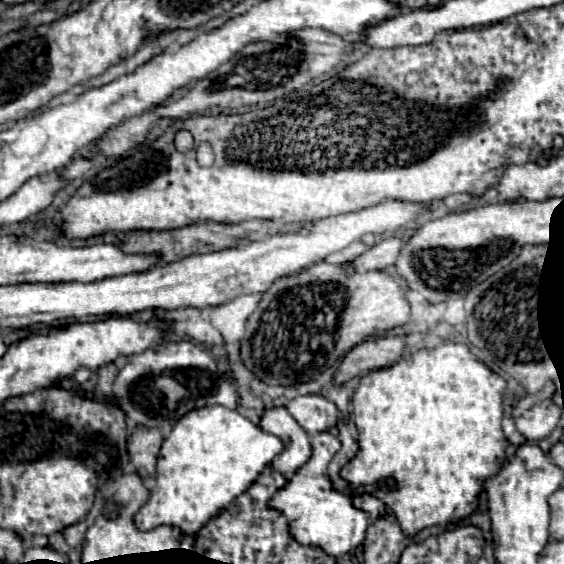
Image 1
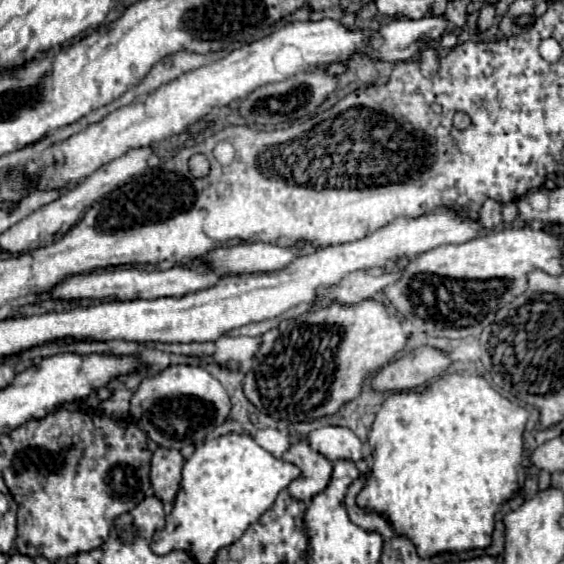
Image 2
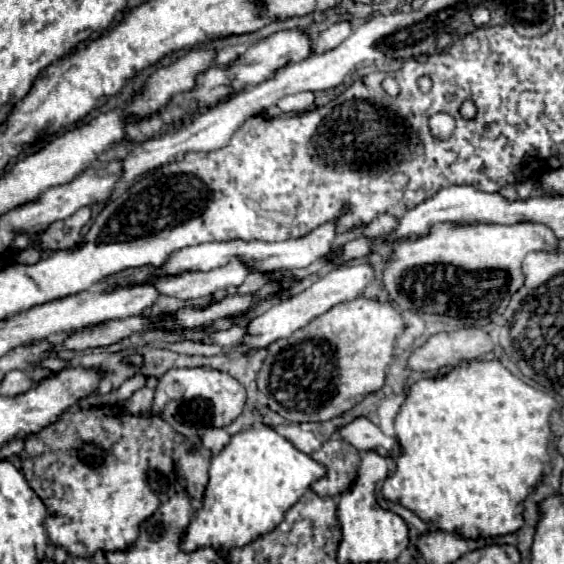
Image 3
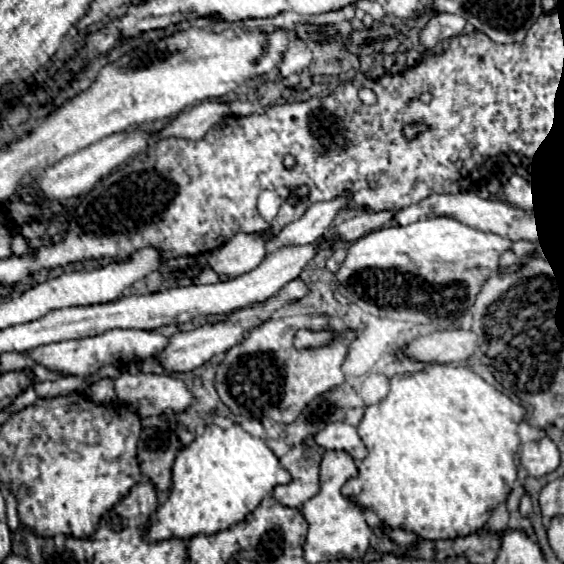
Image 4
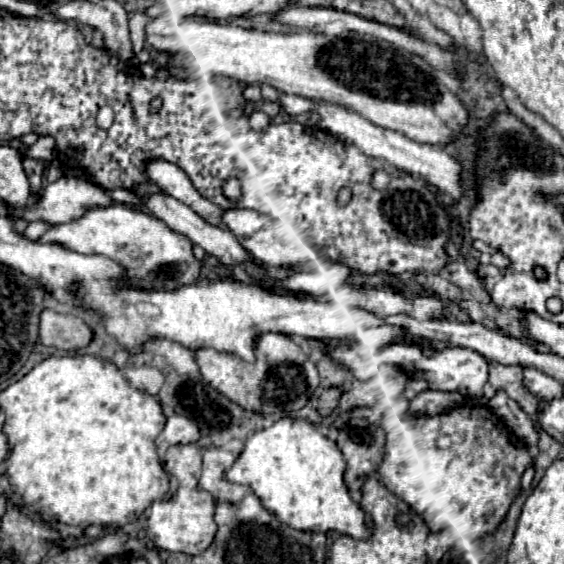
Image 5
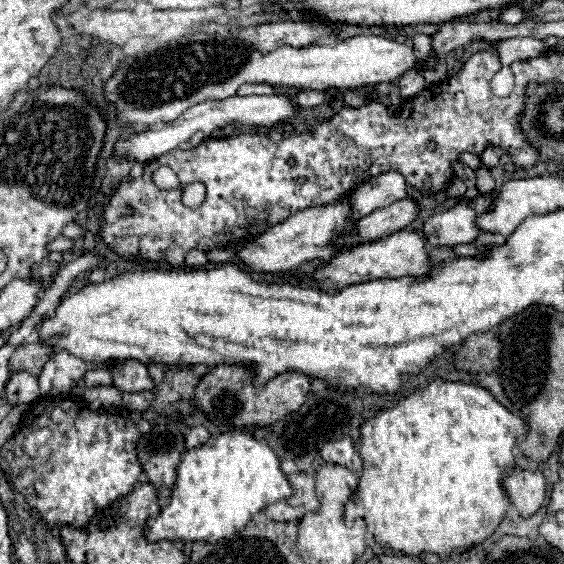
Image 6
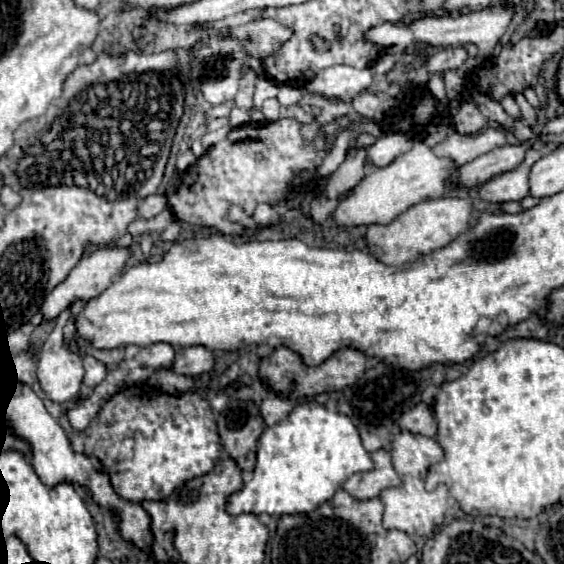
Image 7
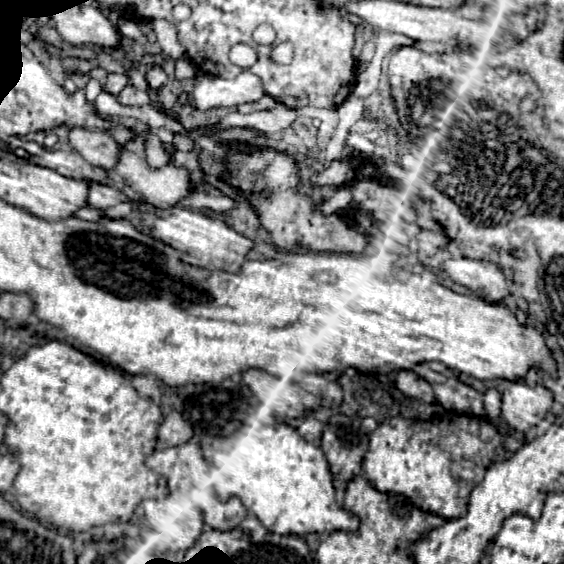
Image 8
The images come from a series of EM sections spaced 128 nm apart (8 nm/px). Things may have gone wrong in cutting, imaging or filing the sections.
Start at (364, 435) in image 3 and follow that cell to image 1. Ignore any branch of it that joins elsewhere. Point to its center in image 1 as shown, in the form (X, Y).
(314, 415)

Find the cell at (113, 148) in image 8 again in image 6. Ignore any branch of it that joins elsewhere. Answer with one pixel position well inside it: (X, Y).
(382, 191)

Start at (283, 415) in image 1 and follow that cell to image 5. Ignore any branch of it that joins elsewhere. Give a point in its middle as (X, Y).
(216, 461)

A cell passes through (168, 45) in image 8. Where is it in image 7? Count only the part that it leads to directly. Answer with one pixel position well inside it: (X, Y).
(476, 0)

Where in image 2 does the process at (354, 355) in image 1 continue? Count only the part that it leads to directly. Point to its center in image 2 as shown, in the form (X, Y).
(418, 368)

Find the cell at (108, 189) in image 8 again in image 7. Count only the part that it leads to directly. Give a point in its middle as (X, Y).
(510, 186)

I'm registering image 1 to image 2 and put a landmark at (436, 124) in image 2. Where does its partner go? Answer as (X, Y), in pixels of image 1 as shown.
(419, 94)

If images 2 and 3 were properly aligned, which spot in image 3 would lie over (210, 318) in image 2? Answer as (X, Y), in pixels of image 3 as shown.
(227, 317)

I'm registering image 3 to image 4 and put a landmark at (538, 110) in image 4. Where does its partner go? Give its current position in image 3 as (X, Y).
(563, 102)

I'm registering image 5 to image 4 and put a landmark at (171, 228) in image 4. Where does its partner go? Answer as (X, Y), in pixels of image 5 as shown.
(365, 238)

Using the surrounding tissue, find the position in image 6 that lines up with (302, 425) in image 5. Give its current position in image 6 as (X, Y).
(215, 438)

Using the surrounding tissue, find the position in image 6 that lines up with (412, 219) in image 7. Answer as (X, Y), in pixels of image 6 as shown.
(350, 252)

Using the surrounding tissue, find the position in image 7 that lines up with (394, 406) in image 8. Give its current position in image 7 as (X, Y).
(197, 385)

